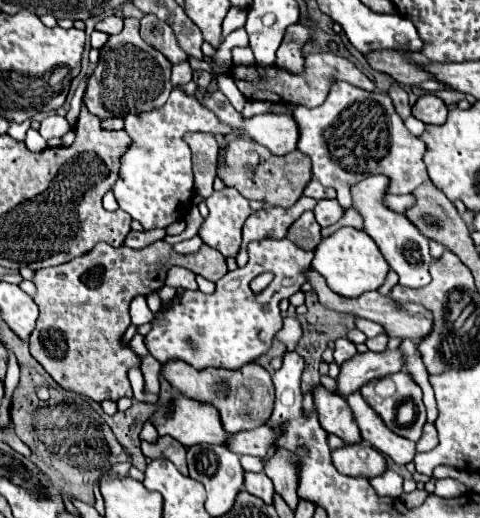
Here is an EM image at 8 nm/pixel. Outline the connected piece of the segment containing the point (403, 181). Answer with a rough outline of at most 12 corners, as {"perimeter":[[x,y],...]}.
{"perimeter":[[335,82],[297,106],[297,148],[337,192],[387,176],[387,194],[429,178],[425,144],[391,98]]}

